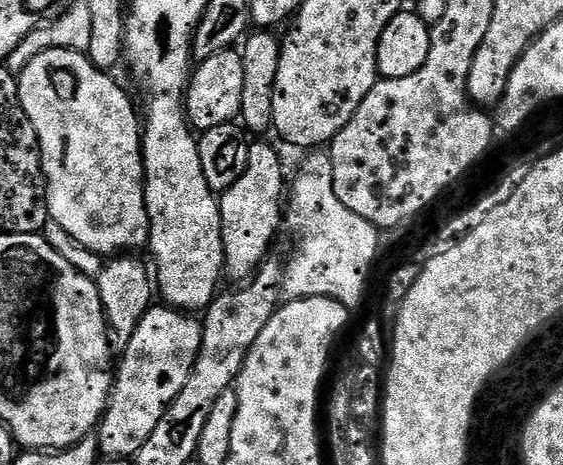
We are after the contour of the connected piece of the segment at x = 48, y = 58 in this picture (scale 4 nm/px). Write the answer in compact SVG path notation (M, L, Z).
M45 50L38 54L26 66L26 69L18 72L19 80L19 104L25 109L29 121L39 138L39 152L43 154L43 175L47 179L47 214L50 222L61 225L73 241L85 245L93 253L104 257L115 257L120 253L135 253L138 247L146 248L151 238L151 222L145 205L145 193L143 192L143 153L141 150L141 119L135 116L135 107L131 99L110 79L111 75L106 70L100 70L84 52L73 50Z

